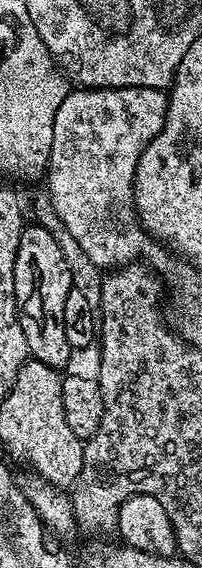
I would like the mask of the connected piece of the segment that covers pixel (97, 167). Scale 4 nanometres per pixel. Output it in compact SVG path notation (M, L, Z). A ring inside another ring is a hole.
M82 86L77 90L79 91L78 96L74 93L74 90L67 91L64 102L60 102L60 110L56 110L56 118L52 126L50 158L46 161L44 169L44 177L46 176L46 187L44 188L49 195L52 206L55 207L56 214L60 216L61 221L67 226L69 233L80 242L81 249L88 254L89 258L92 258L92 262L95 263L96 267L101 270L113 270L119 266L129 265L132 260L132 257L130 257L130 240L118 229L118 220L114 217L114 187L121 182L122 176L126 176L126 178L133 177L134 168L138 165L138 159L145 150L146 143L161 130L162 117L166 110L168 96L165 91L156 88L87 88Z

